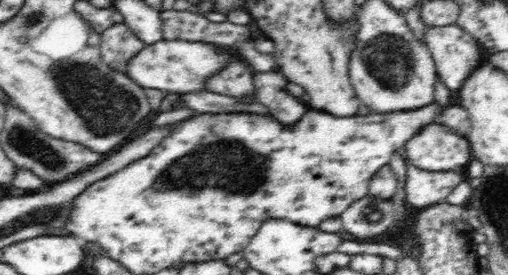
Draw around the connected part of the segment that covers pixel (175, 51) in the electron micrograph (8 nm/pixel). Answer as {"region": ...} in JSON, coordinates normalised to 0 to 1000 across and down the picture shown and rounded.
{"region":[[[325,135],[297,167],[287,164],[285,182],[266,196],[254,218],[246,262],[262,298],[270,298],[281,320],[309,320],[325,335],[364,342],[364,335],[398,331],[404,320],[404,291],[433,258],[451,218],[455,196],[443,193],[433,167],[400,153],[331,145]]]}

